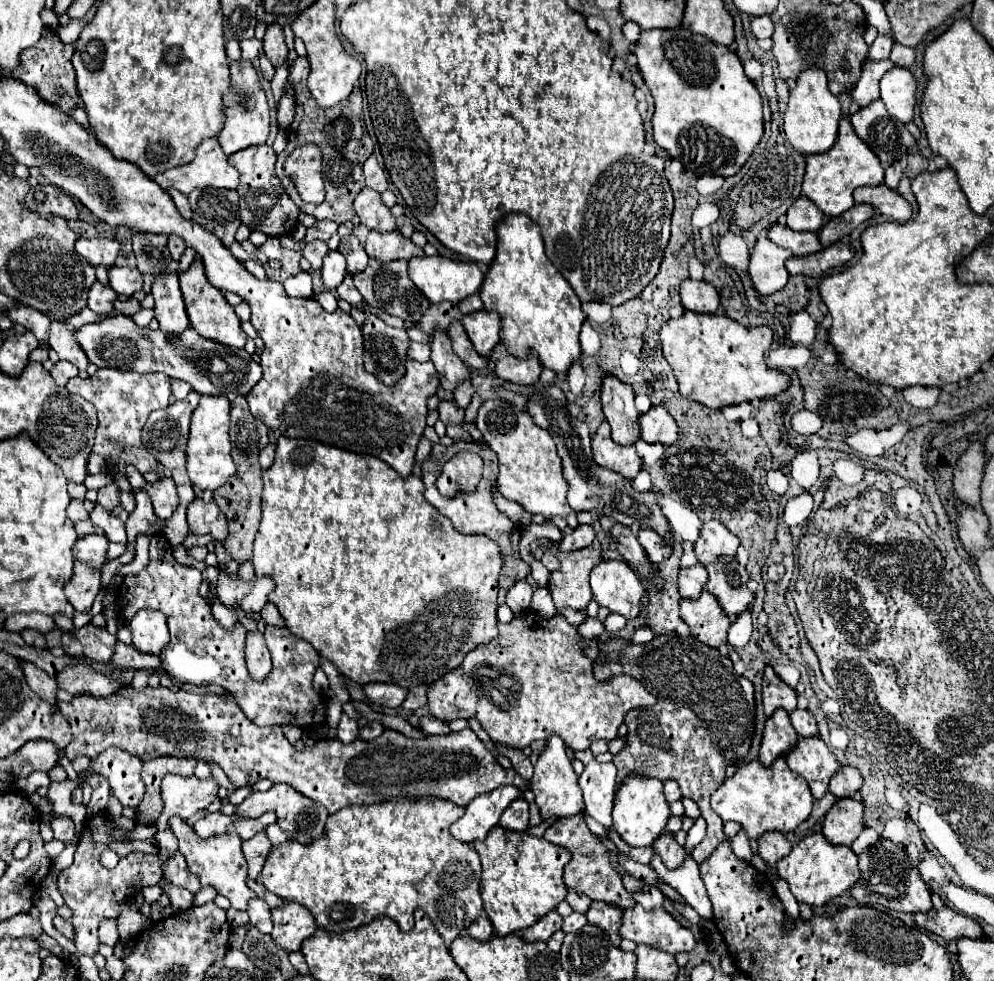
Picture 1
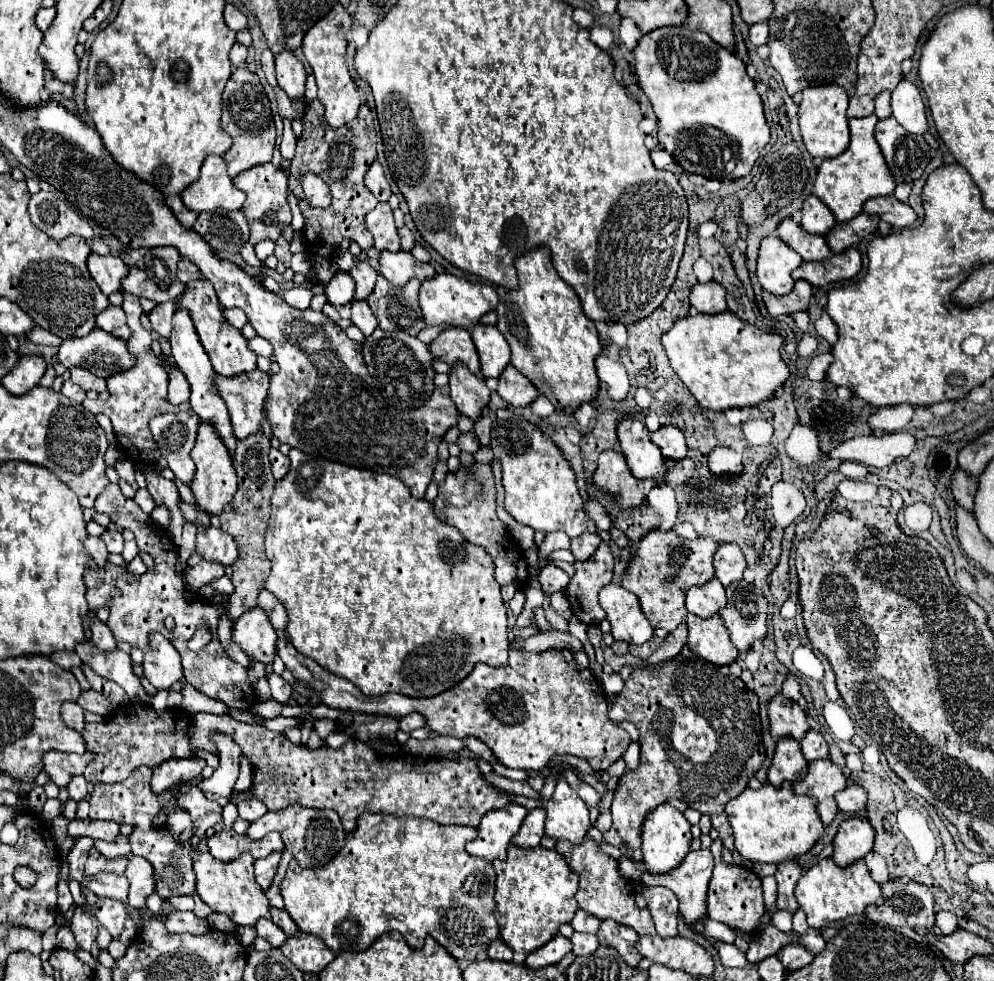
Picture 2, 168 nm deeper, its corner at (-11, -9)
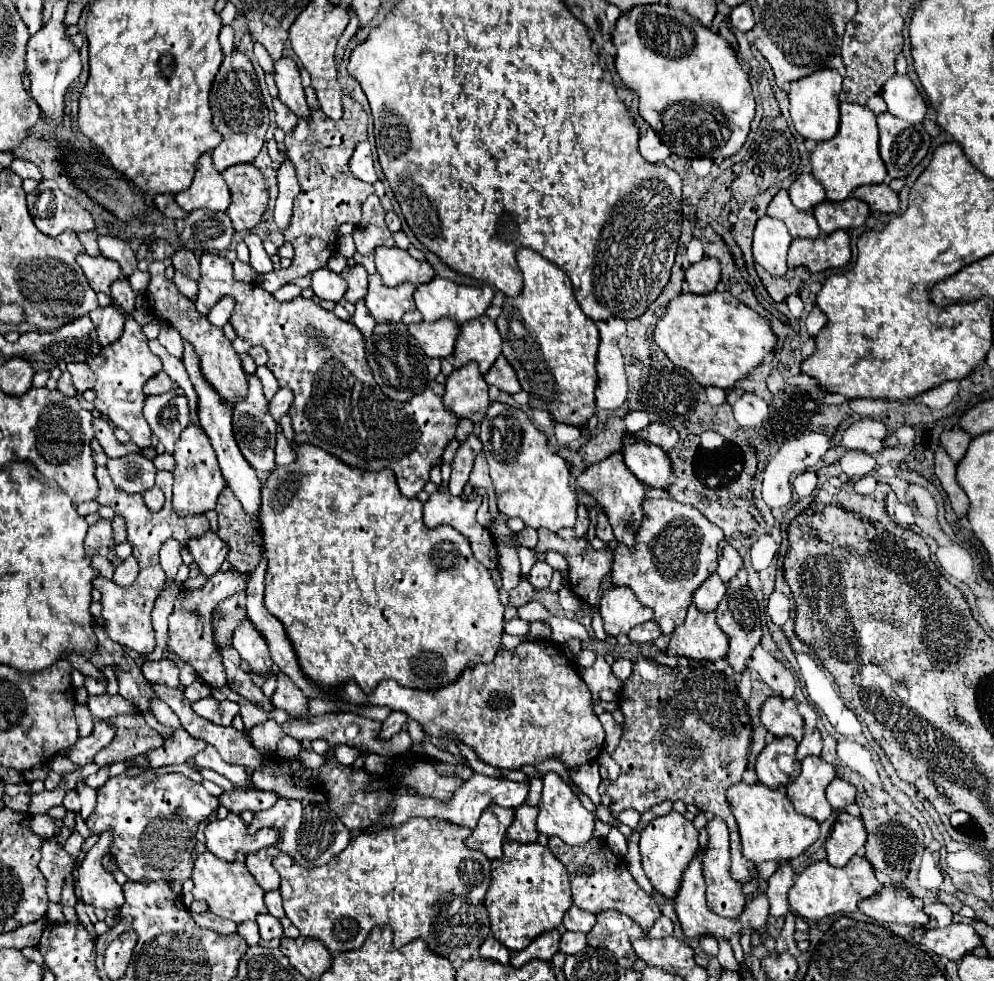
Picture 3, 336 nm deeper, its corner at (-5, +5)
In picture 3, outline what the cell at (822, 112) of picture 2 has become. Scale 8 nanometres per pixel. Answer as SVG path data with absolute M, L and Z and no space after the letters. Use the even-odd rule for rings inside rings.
M818 70L816 74L810 74L808 78L800 78L792 82L788 98L790 98L790 116L800 136L812 138L816 142L830 140L838 132L840 124L840 100L838 94L842 90L842 76L834 70Z

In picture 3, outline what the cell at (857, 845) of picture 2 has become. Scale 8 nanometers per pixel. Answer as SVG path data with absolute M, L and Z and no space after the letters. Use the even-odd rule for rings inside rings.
M840 812L826 840L828 852L826 860L832 866L844 866L854 854L858 854L864 848L864 844L866 844L866 828L862 818Z

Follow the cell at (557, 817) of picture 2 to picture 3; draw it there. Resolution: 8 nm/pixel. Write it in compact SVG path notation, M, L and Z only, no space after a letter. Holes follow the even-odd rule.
M548 772L542 778L542 782L544 782L544 790L542 790L542 798L538 804L540 812L536 820L536 830L546 836L558 836L570 846L580 846L588 842L594 834L594 814L582 806L578 796L570 790L570 786L556 772Z

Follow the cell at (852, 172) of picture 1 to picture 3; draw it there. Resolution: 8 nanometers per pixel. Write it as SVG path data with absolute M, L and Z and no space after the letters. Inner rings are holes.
M842 102L840 104L840 130L832 140L818 142L810 154L812 174L824 186L826 198L832 202L846 200L854 188L862 184L882 184L886 180L884 162L878 152L878 128L876 116L868 106Z

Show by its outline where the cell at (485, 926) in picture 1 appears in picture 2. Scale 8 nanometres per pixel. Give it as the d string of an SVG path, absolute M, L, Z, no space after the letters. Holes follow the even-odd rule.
M494 940L494 944L488 948L488 956L492 960L512 960L512 950L502 942L502 940Z

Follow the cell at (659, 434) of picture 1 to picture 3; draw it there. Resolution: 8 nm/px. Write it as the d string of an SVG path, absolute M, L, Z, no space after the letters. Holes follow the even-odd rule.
M650 424L644 430L640 430L636 434L636 440L644 440L644 442L652 442L656 446L660 446L664 452L670 452L674 448L674 444L678 442L678 432L666 424Z

